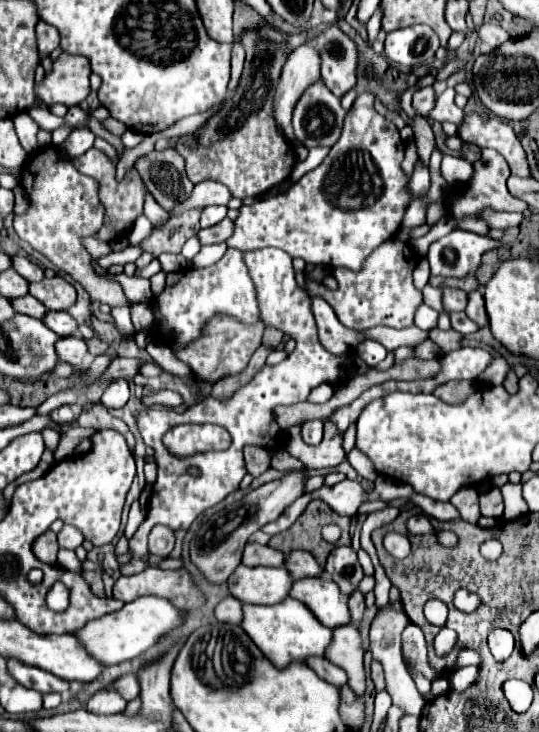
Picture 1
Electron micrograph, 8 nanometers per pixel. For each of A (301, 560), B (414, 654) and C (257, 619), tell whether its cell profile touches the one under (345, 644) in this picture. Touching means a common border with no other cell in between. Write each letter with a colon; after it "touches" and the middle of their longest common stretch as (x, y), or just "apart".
A: apart
B: apart
C: touches (330, 643)

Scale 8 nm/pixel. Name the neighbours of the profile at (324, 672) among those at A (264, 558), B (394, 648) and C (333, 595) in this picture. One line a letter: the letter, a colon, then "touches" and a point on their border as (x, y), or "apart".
A: apart
B: apart
C: apart

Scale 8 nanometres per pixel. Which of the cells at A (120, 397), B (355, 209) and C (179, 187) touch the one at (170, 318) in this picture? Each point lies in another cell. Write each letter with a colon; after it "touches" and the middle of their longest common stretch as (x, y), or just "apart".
A: apart
B: touches (236, 249)
C: apart

